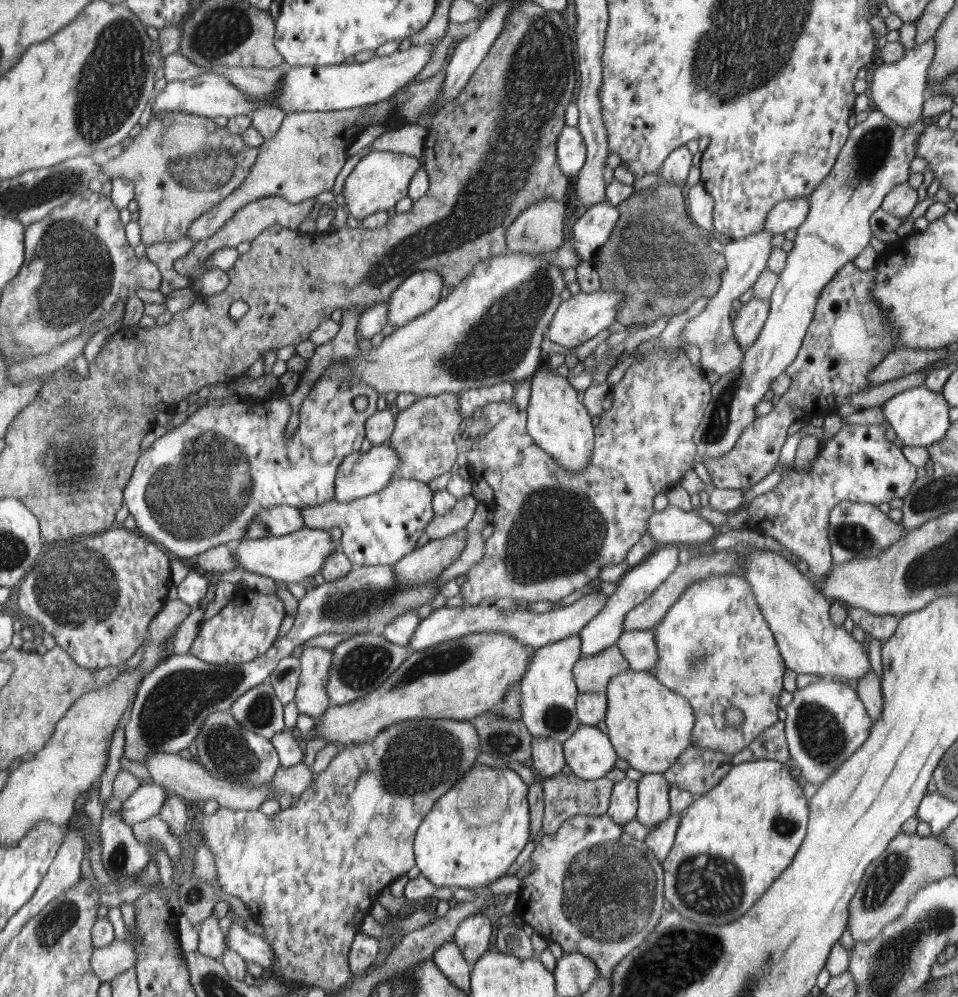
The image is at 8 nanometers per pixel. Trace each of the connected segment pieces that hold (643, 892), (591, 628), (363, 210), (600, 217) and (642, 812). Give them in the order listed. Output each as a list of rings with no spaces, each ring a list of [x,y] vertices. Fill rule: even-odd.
[[[607,813],[600,816],[576,815],[565,820],[556,830],[556,834],[552,834],[552,836],[542,834],[537,841],[534,852],[530,856],[530,860],[534,863],[534,868],[522,879],[522,888],[519,891],[515,910],[525,924],[532,926],[538,935],[548,939],[550,942],[560,944],[565,953],[580,952],[596,961],[598,969],[601,970],[601,977],[607,981],[614,976],[614,970],[616,970],[617,965],[622,960],[625,960],[626,956],[629,956],[634,948],[638,948],[640,944],[646,942],[648,936],[654,932],[654,928],[657,928],[658,923],[662,920],[662,915],[666,912],[666,904],[670,904],[670,901],[666,900],[665,895],[666,872],[662,868],[662,862],[654,857],[645,841],[640,841],[630,836],[630,833],[625,832],[622,826],[623,824],[618,824],[617,821],[612,820]]]
[[[666,544],[658,549],[658,552],[653,552],[653,555],[644,563],[634,565],[623,575],[621,580],[618,581],[615,592],[608,597],[608,601],[598,611],[598,615],[594,619],[590,619],[590,622],[579,632],[582,640],[580,658],[592,658],[598,652],[617,644],[618,638],[624,631],[624,616],[638,604],[648,599],[656,591],[656,588],[662,584],[662,581],[670,577],[670,574],[679,565],[678,552],[678,547],[675,544]]]
[[[370,151],[360,159],[344,182],[341,194],[346,200],[347,214],[361,221],[374,212],[387,211],[396,207],[408,196],[410,179],[422,165],[424,165],[422,157],[390,151]]]
[[[602,201],[581,212],[572,227],[572,245],[578,253],[578,262],[592,260],[606,245],[618,222],[619,208]]]
[[[644,773],[637,782],[637,819],[652,830],[671,814],[670,786],[663,773]]]

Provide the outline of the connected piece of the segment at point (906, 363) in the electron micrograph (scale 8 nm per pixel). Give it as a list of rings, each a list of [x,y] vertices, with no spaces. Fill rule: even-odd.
[[[924,348],[892,350],[867,375],[868,387],[886,385],[892,380],[918,373],[929,362],[935,361],[940,354],[942,354],[942,350],[940,352],[934,352],[934,350],[924,350]]]

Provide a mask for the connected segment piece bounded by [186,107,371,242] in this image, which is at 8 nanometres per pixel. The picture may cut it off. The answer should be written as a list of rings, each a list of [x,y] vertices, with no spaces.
[[[366,109],[288,112],[278,131],[259,146],[257,164],[254,164],[253,172],[246,182],[213,210],[190,223],[186,238],[197,242],[212,237],[239,208],[258,198],[281,196],[292,204],[298,204],[331,190],[347,160],[346,150],[356,136],[371,124],[369,119],[364,119]]]

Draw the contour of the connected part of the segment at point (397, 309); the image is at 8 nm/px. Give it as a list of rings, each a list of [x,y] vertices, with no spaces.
[[[419,271],[389,295],[387,320],[390,326],[403,327],[425,315],[440,303],[444,280],[435,271]]]

